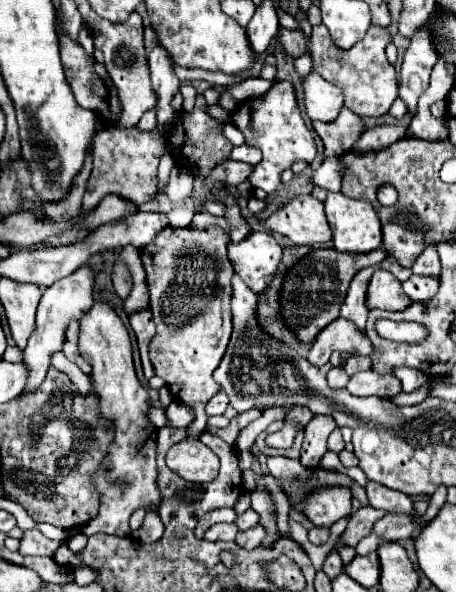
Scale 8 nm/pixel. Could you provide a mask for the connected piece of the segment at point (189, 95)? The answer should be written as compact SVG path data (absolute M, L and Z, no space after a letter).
M183 86L181 88L181 94L183 94L183 114L191 114L191 110L195 108L195 96L197 96L197 92L195 92L195 88L193 86Z

